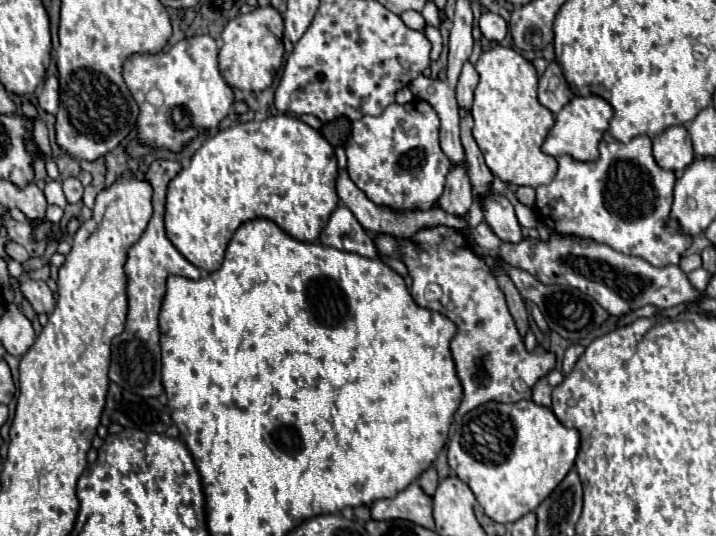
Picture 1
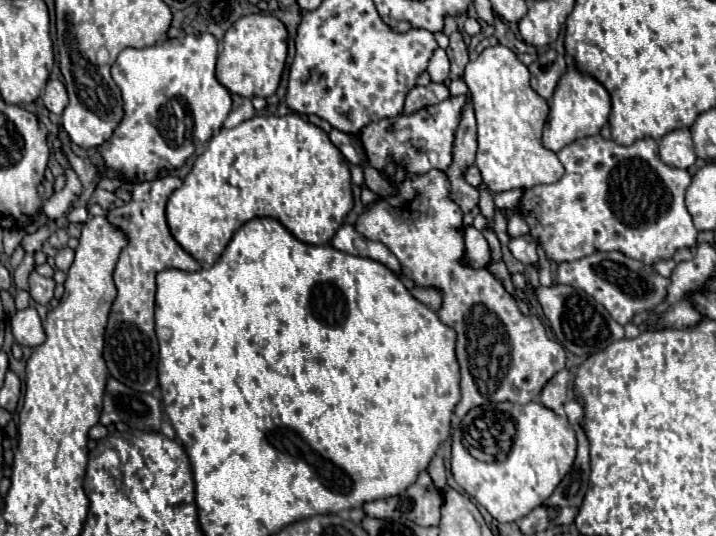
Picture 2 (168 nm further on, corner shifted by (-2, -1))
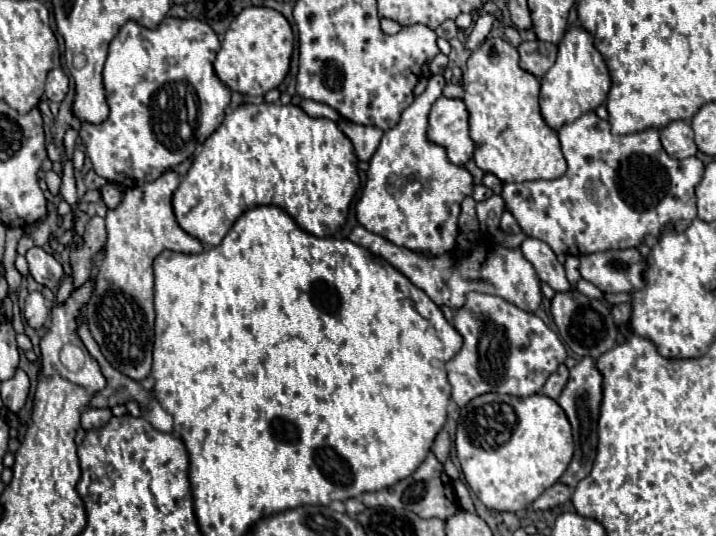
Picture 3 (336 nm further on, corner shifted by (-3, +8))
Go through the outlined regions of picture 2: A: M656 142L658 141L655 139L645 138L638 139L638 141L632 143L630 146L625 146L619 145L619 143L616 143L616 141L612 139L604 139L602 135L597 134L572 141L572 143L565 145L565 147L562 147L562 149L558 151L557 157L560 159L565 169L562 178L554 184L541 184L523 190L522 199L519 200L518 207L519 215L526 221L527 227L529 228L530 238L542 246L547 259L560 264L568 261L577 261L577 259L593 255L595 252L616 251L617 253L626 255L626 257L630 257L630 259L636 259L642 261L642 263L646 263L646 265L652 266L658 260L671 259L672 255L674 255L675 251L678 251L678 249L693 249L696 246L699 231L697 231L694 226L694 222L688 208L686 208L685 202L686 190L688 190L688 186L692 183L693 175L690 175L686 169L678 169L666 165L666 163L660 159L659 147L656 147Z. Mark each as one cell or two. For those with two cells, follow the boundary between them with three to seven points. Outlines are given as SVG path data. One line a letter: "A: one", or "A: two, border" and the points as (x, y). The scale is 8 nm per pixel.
A: one

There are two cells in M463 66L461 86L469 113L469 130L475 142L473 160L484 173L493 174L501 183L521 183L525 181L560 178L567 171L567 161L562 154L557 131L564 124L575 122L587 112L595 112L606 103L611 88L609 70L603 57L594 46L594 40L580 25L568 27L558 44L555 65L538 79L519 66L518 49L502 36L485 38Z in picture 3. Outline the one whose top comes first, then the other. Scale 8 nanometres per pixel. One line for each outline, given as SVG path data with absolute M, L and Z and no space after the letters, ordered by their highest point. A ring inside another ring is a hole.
M580 25L568 27L558 44L555 65L540 79L540 110L543 120L553 131L575 122L587 112L595 112L606 103L611 88L609 70L594 46L594 40Z
M502 36L485 38L463 66L461 86L475 142L473 160L501 183L560 178L567 171L557 131L545 123L540 110L540 79L519 66L518 49Z

